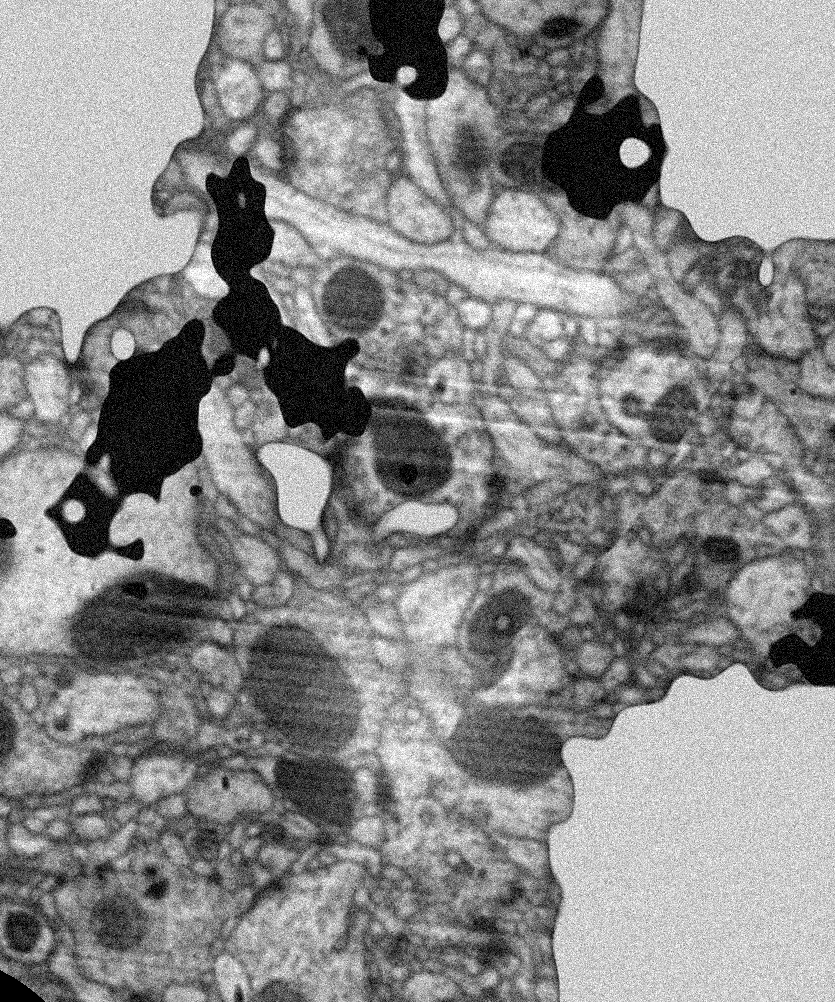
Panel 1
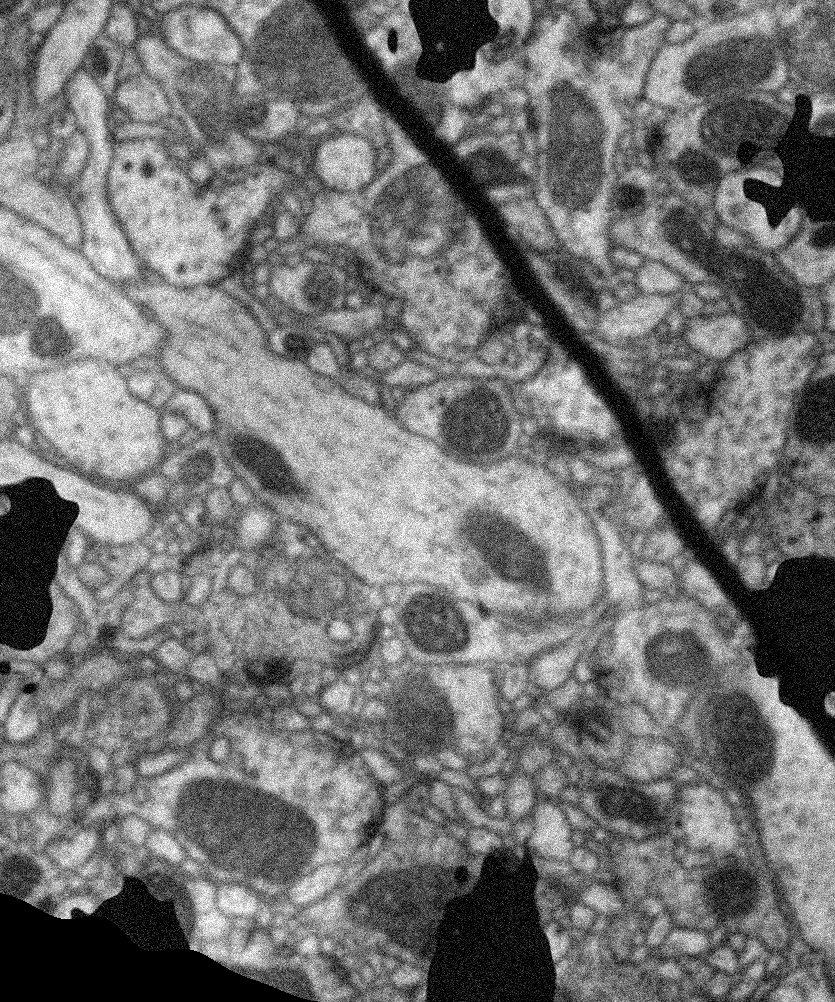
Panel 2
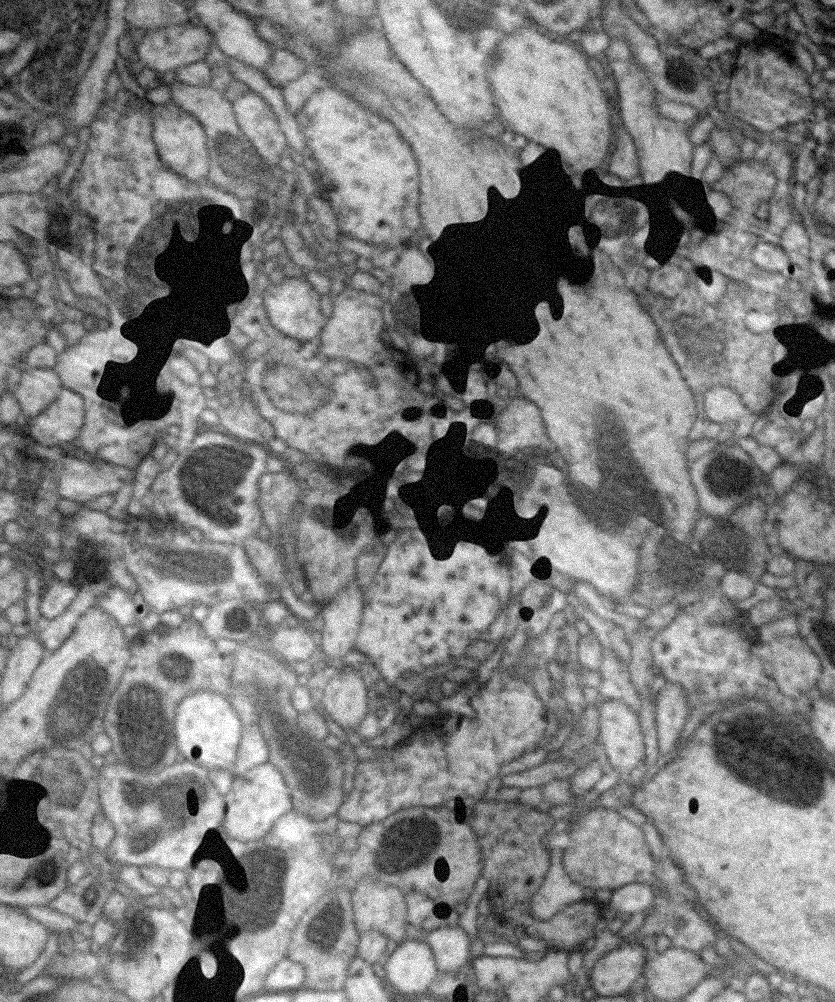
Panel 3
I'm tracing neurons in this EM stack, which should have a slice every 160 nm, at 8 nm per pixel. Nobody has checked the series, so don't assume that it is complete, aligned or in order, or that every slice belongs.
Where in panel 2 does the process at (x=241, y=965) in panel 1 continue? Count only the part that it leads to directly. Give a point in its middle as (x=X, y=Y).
(x=314, y=885)

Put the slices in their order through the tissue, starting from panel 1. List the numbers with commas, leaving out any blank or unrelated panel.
1, 3, 2

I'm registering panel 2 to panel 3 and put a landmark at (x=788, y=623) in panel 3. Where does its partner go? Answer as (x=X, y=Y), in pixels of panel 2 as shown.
(x=582, y=740)

